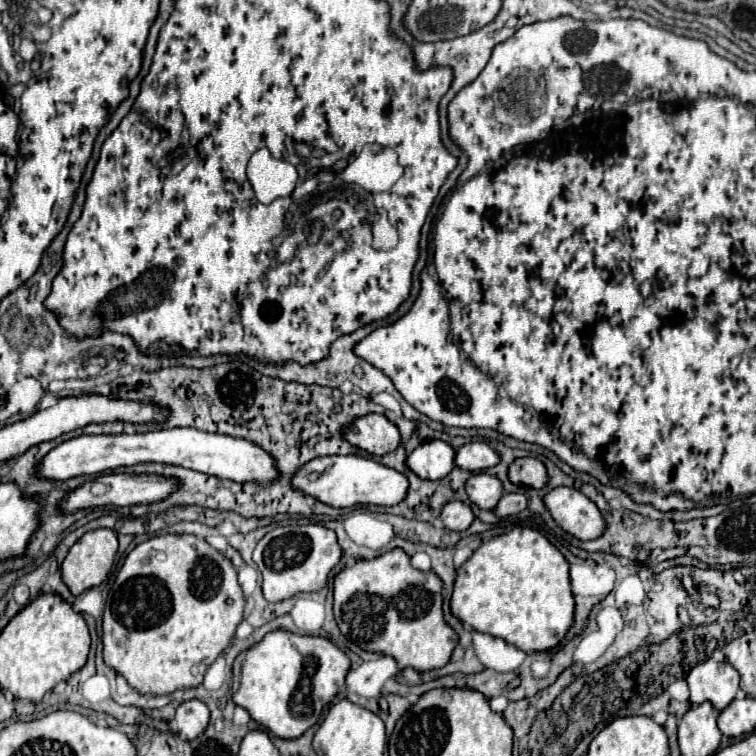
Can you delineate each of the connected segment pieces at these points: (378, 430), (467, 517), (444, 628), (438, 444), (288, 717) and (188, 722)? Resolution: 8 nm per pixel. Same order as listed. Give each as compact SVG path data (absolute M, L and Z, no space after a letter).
M366 414L346 428L346 440L370 454L384 456L400 446L402 436L384 414Z
M454 500L454 502L444 506L440 518L442 518L442 522L448 530L462 532L462 530L468 530L470 524L474 522L474 512L468 504L464 504L460 500Z
M394 548L372 560L358 560L352 568L344 568L334 576L334 616L340 632L354 640L362 650L382 652L396 658L398 666L412 666L414 670L440 668L450 660L458 642L456 632L442 616L442 580L430 570L422 572L410 564L410 556L402 548Z
M426 440L414 452L410 452L406 464L410 464L410 468L424 480L442 480L456 466L454 458L456 450L448 442Z
M272 630L258 644L236 656L232 698L248 710L250 718L276 736L294 738L318 722L324 706L344 686L348 668L350 658L328 638Z
M188 700L176 708L176 722L178 722L178 736L182 740L194 740L206 730L210 722L210 712L204 702Z

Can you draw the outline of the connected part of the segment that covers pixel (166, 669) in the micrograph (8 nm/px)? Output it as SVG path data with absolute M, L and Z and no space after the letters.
M162 534L162 536L154 536L142 544L138 544L128 556L124 566L120 568L114 586L110 590L110 596L106 600L106 610L104 610L104 628L102 628L102 644L104 644L104 662L114 668L118 674L122 674L128 684L138 690L140 694L172 694L178 688L194 688L202 684L202 676L206 672L206 668L228 648L236 626L240 624L240 620L244 618L244 594L242 588L238 584L236 578L236 568L232 566L232 562L220 554L216 548L212 548L206 540L200 540L192 534Z

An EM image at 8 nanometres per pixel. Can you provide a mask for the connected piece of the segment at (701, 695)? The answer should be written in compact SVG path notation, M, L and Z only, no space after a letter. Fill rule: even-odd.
M704 660L696 664L688 674L690 702L700 704L710 700L716 710L724 710L738 692L738 672L724 660Z

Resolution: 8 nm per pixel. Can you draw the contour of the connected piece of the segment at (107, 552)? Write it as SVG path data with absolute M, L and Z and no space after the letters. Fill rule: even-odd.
M98 528L86 532L70 550L62 562L62 580L74 596L88 588L100 586L108 576L114 556L118 552L116 532L110 528Z

